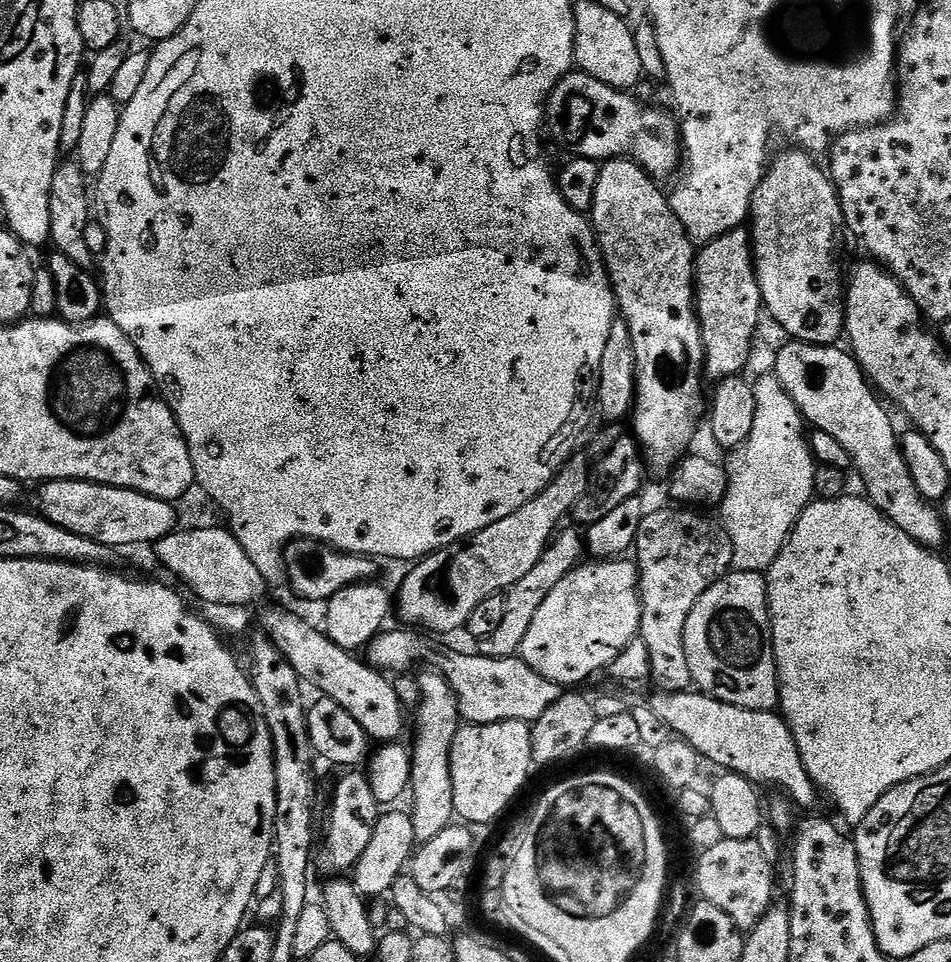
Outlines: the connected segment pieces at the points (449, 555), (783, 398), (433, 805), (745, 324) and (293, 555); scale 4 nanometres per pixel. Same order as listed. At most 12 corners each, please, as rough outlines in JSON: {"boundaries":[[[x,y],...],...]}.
{"boundaries":[[[579,454],[522,510],[415,561],[400,616],[465,627],[589,495]],[[774,374],[726,463],[737,572],[767,573],[814,499],[806,421]],[[419,673],[410,815],[420,844],[453,827],[458,698]],[[741,226],[696,253],[704,370],[752,356],[764,299]],[[297,538],[283,571],[298,595],[327,602],[375,581],[379,559]]]}

